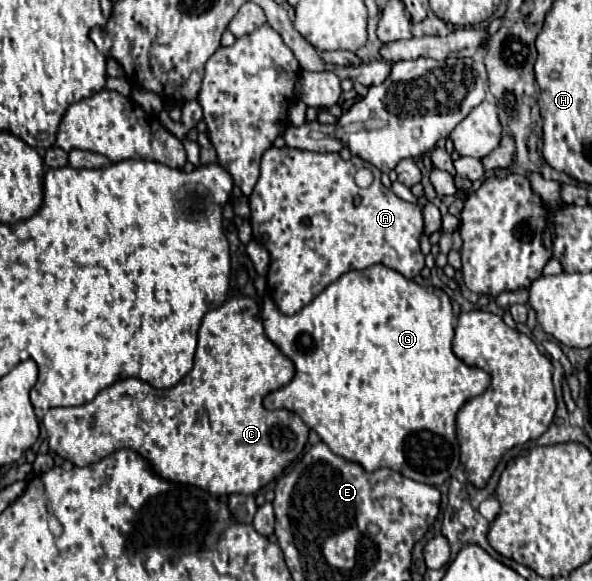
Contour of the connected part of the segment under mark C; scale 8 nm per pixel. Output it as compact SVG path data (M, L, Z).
M230 298L226 300L220 308L210 310L204 320L202 326L198 330L198 346L196 346L196 354L194 354L194 368L190 374L186 374L174 388L168 390L158 390L152 388L148 382L140 380L140 378L126 378L126 380L118 380L112 386L104 388L92 402L76 406L76 408L50 408L46 410L42 424L48 432L48 446L52 452L56 452L60 458L72 462L74 466L88 466L94 464L96 460L102 460L104 456L120 450L120 448L132 448L134 452L140 452L140 456L144 456L148 460L148 464L152 464L152 470L156 472L156 476L170 480L170 482L182 482L182 484L192 484L198 488L208 490L214 496L230 496L230 494L254 494L260 488L264 488L270 480L274 480L278 474L282 474L282 470L304 450L304 444L308 440L308 426L302 422L302 418L280 418L280 414L272 414L262 406L262 400L268 392L278 390L280 386L288 384L294 378L294 364L266 338L264 328L262 328L262 320L260 320L260 308L256 304L256 300L252 298Z

